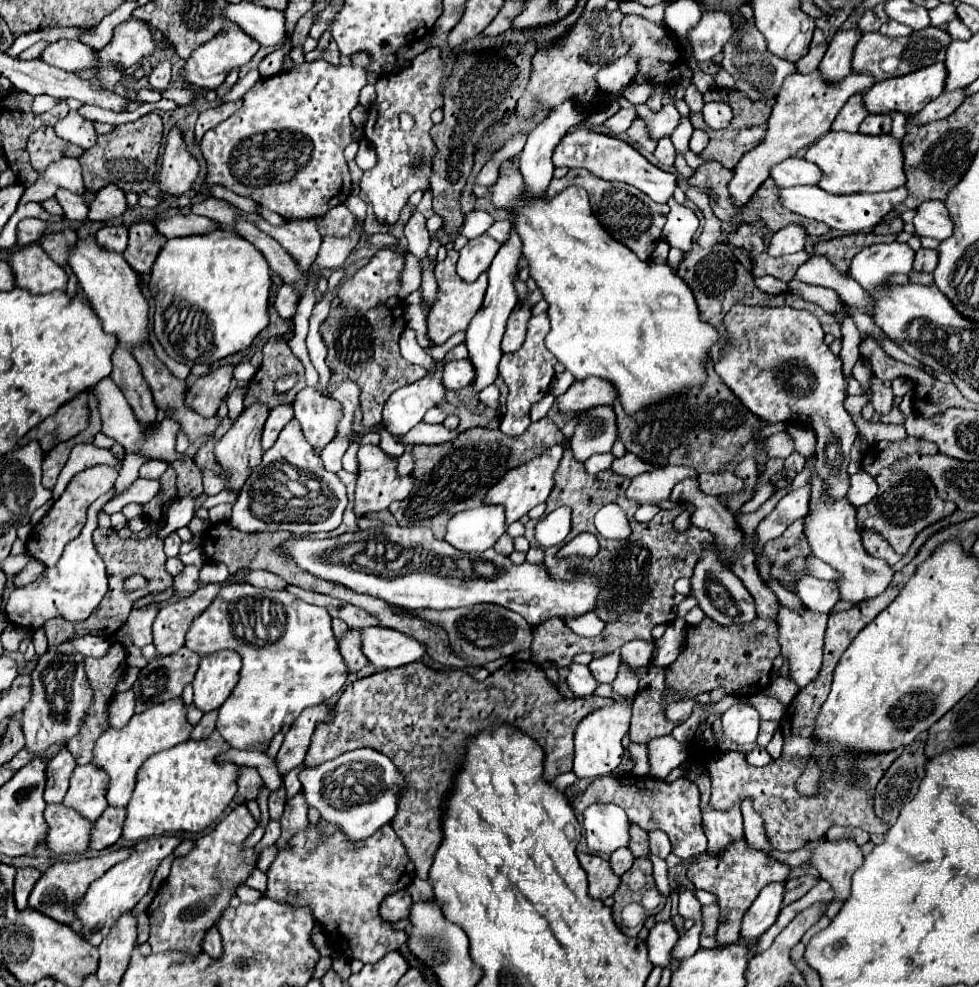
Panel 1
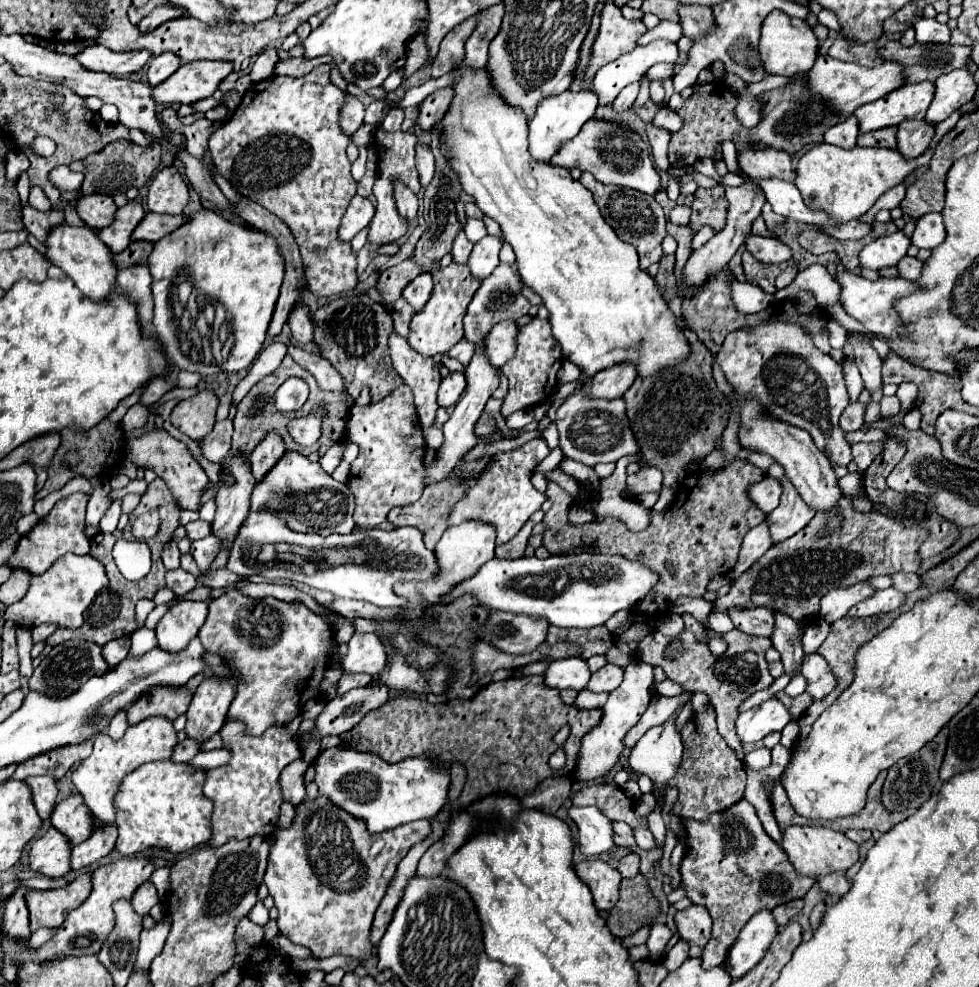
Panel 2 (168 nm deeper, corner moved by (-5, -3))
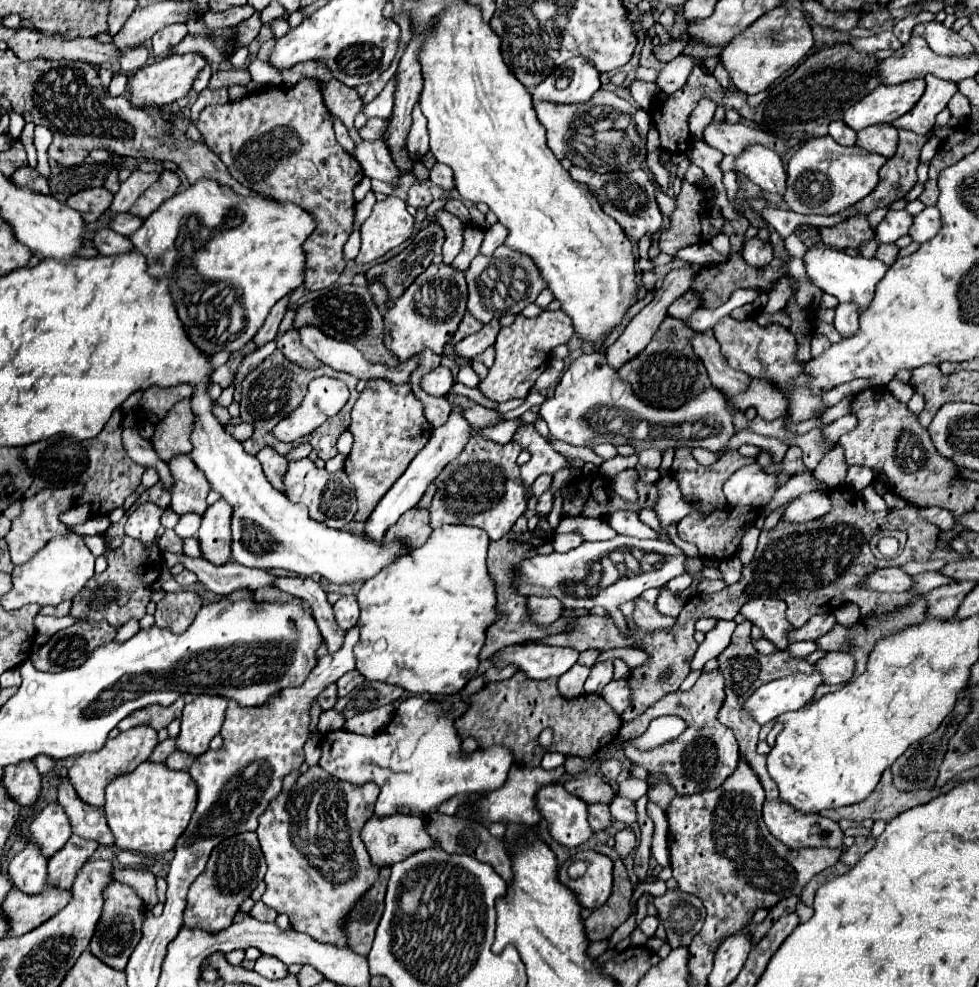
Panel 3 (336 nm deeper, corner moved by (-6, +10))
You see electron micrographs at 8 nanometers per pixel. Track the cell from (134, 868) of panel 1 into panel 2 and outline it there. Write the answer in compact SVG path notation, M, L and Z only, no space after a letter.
M138 857L120 859L116 863L110 863L110 865L104 865L104 867L98 867L96 871L92 871L92 893L90 893L90 897L66 917L62 927L54 933L54 937L48 943L38 947L36 961L44 963L44 961L68 957L68 955L70 957L96 955L96 951L100 951L104 939L108 937L108 933L114 927L112 903L116 899L130 899L134 895L134 891L144 881L150 879L152 871L154 871L154 865L148 859L138 859Z

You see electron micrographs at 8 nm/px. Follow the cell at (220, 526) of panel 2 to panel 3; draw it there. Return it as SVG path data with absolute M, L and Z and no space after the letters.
M219 498L203 514L197 538L201 542L203 558L213 564L225 564L231 556L231 528L229 528L231 514L233 508L227 506L225 498Z

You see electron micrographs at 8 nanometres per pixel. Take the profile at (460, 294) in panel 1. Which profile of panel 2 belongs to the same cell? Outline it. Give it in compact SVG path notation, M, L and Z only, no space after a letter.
M450 263L444 269L432 271L432 279L434 279L432 295L426 301L426 305L412 317L410 333L408 333L410 347L426 357L432 357L436 353L448 353L464 337L462 319L472 295L480 287L480 279L472 277L466 265L456 265L456 263Z

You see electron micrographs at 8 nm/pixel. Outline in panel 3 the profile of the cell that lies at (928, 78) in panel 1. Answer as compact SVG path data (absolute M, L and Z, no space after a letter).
M909 80L897 86L877 86L871 94L861 98L861 102L855 102L847 114L845 122L853 130L863 130L871 124L879 122L893 122L907 114L925 92L925 80Z

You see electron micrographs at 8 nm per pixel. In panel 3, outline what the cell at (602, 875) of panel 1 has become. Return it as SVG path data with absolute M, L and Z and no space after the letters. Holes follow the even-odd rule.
M583 850L583 852L577 852L573 858L569 858L561 866L559 878L565 886L575 890L581 906L595 910L595 908L603 906L607 902L609 894L611 894L611 888L613 888L613 860L605 854L601 854L601 852ZM575 860L585 860L587 862L587 872L581 878L571 878L567 874L567 868Z

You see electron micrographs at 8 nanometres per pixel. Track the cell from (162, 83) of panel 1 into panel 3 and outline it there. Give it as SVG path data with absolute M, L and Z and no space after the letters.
M171 24L165 26L163 30L159 30L153 36L153 56L161 58L161 56L169 56L173 46L177 46L177 42L181 42L187 36L187 30L183 24Z

